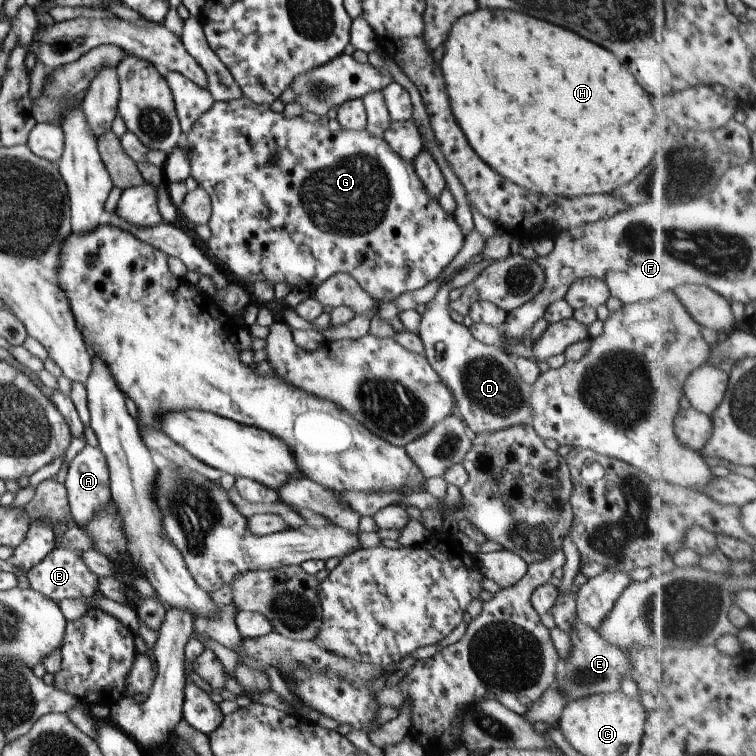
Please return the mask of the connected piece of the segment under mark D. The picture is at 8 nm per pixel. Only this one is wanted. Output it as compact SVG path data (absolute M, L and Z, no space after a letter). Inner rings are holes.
M483 259L463 269L451 282L439 288L436 297L427 304L427 310L421 315L418 337L423 343L423 355L440 376L440 379L452 390L456 400L456 411L467 425L471 435L491 434L517 425L531 424L529 406L531 386L525 383L516 371L514 357L506 355L499 346L486 345L476 340L464 324L457 324L450 317L449 293L462 288L476 279L490 264L498 259Z

